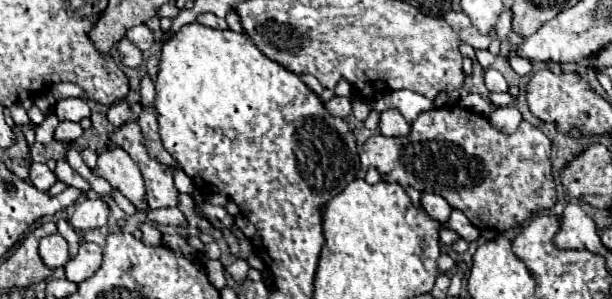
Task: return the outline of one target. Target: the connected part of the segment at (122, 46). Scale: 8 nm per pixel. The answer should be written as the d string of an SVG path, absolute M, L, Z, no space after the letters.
M124 38L118 42L118 56L126 68L138 68L142 64L142 52Z

